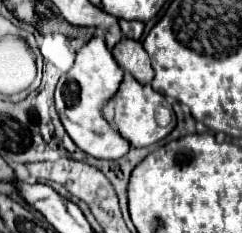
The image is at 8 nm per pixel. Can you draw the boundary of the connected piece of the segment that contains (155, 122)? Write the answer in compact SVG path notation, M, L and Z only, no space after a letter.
M125 73L117 93L113 95L115 103L115 125L121 137L129 141L131 147L149 147L163 137L167 137L173 127L175 127L175 114L173 110L165 104L165 97L157 93L151 85L139 83L135 77Z

